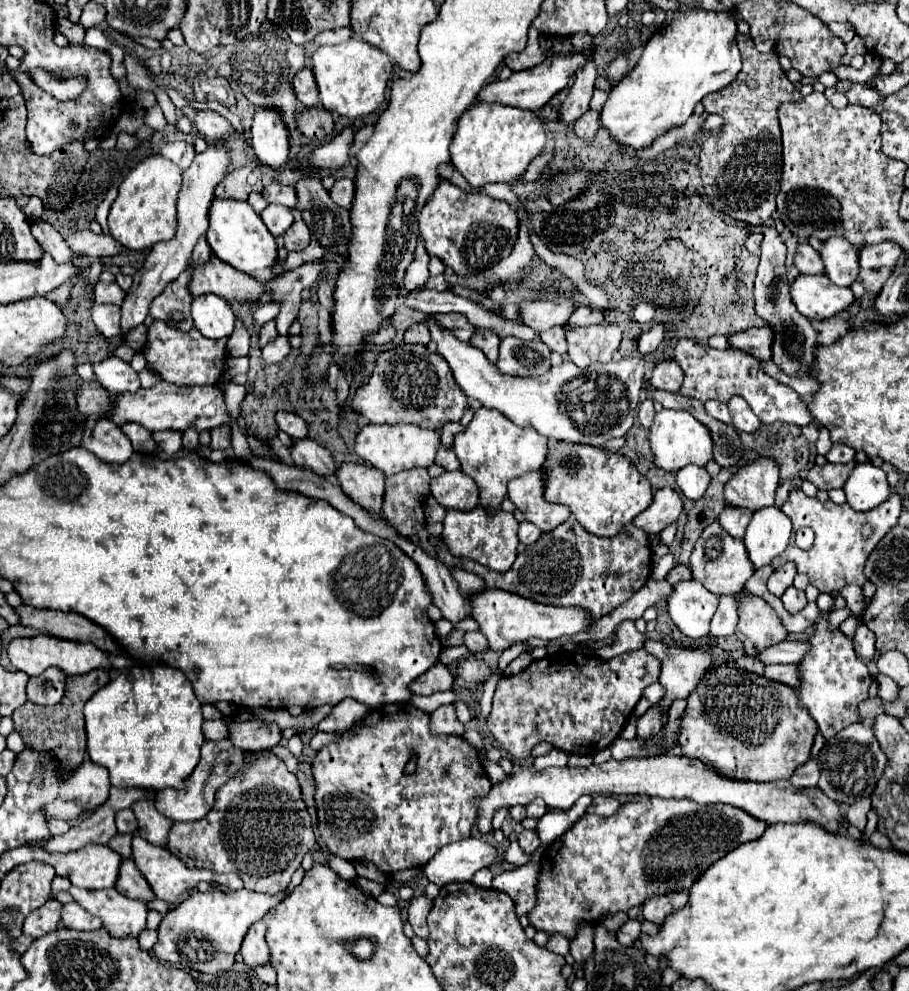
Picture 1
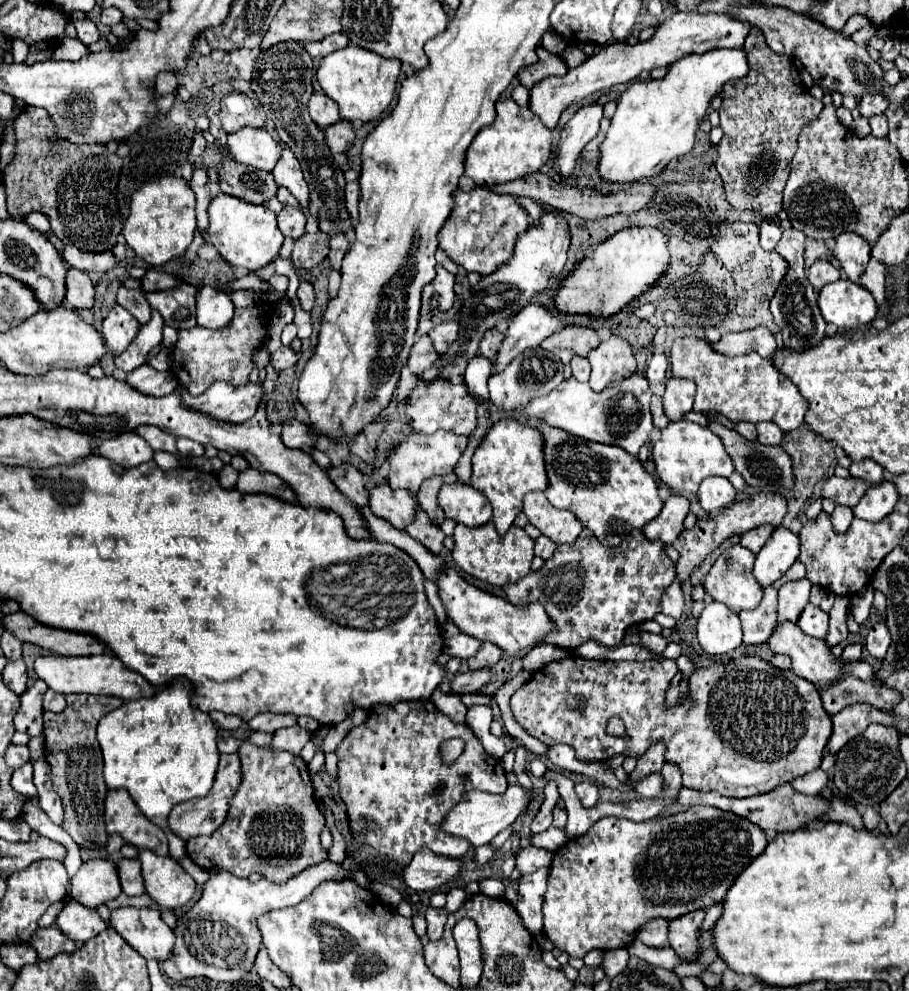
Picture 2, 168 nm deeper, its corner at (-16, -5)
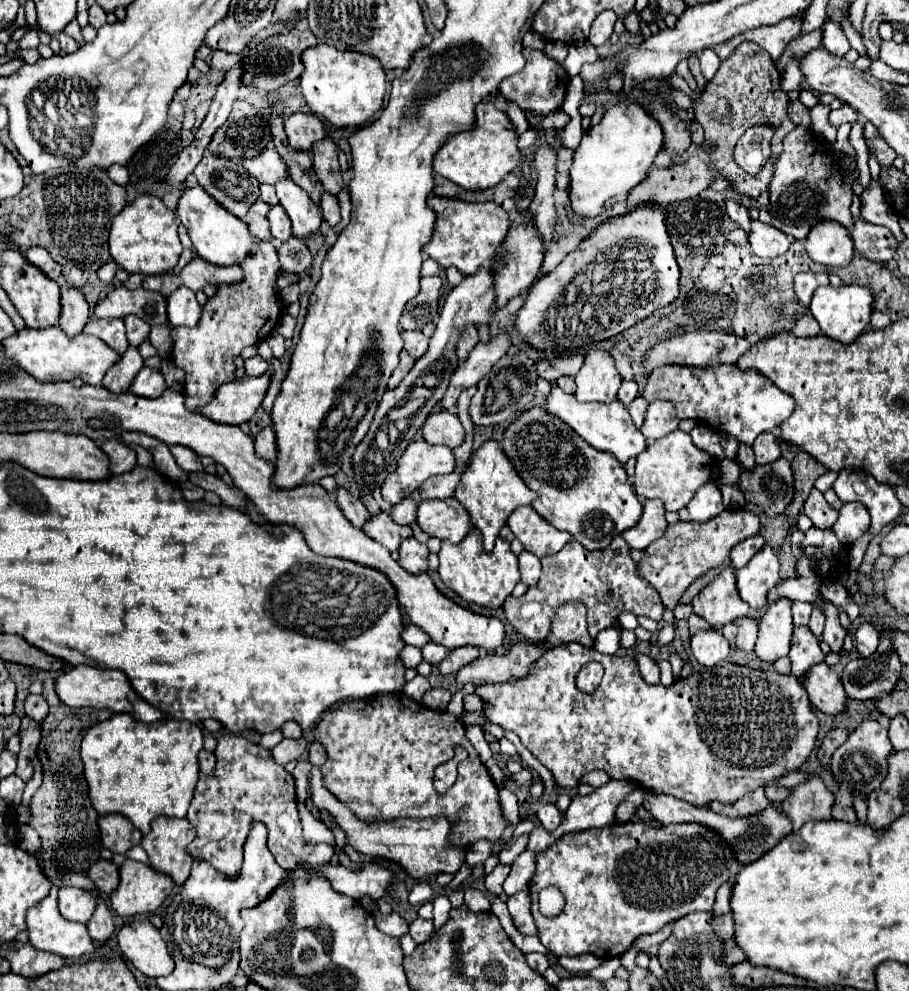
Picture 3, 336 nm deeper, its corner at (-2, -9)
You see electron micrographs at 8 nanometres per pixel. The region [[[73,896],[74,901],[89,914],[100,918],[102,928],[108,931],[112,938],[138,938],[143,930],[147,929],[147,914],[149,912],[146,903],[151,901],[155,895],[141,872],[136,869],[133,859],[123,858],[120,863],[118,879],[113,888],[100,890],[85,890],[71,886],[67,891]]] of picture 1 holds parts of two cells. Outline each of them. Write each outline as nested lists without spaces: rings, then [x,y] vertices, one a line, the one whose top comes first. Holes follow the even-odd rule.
[[[123,858],[120,863],[118,879],[113,886],[119,894],[128,898],[142,900],[144,903],[151,901],[155,895],[141,872],[136,869],[133,859]]]
[[[71,886],[67,891],[89,914],[100,918],[112,938],[138,938],[147,929],[146,903],[119,894],[116,888],[85,890]]]

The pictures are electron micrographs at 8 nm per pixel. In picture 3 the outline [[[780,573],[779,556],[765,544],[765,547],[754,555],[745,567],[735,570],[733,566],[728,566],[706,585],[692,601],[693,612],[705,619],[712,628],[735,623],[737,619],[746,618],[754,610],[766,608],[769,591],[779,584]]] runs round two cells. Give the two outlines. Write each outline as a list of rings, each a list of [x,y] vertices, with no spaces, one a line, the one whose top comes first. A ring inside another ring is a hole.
[[[767,544],[745,567],[735,570],[738,593],[752,611],[766,608],[769,591],[779,584],[780,573],[779,556]]]
[[[726,567],[692,601],[693,612],[712,628],[721,628],[746,618],[752,610],[743,602],[736,587],[735,568]]]

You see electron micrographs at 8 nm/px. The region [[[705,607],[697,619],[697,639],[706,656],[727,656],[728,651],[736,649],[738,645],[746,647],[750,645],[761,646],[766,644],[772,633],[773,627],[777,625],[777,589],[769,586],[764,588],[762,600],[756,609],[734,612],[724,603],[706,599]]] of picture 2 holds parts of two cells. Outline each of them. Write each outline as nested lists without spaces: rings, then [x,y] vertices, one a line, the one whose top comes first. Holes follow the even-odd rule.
[[[772,586],[764,588],[760,605],[756,609],[739,611],[737,615],[741,622],[744,647],[748,643],[764,646],[777,625],[777,589]]]
[[[706,599],[705,607],[697,619],[697,639],[706,656],[727,656],[728,651],[743,645],[743,632],[737,612],[729,609],[724,603]]]

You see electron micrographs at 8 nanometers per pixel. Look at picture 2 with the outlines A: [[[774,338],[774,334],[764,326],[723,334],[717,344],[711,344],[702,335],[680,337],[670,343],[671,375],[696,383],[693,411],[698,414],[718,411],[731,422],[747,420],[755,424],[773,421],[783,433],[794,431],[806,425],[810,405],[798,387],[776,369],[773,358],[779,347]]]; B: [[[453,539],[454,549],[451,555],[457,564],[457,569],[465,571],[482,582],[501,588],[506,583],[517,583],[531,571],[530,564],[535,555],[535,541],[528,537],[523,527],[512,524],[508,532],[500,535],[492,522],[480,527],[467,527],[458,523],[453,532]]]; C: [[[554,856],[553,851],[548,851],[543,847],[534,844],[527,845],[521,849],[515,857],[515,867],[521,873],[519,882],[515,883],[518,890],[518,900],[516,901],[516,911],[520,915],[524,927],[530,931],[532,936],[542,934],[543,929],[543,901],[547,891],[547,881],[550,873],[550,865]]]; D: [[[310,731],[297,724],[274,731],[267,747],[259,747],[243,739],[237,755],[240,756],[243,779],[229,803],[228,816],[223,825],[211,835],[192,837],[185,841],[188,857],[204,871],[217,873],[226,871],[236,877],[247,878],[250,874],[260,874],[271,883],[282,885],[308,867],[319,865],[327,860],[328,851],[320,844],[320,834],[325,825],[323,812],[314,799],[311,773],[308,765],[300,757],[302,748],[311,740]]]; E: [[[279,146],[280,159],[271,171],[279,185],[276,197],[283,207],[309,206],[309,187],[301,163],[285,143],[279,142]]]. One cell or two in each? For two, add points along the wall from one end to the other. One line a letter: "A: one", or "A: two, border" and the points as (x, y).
A: two, border (711, 344), (713, 348), (724, 354), (734, 355), (755, 351), (772, 360)
B: one
C: two, border (548, 868), (541, 866), (532, 872), (521, 875)
D: two, border (268, 746), (276, 750), (285, 750), (298, 756)
E: two, border (279, 186), (284, 186), (301, 205)

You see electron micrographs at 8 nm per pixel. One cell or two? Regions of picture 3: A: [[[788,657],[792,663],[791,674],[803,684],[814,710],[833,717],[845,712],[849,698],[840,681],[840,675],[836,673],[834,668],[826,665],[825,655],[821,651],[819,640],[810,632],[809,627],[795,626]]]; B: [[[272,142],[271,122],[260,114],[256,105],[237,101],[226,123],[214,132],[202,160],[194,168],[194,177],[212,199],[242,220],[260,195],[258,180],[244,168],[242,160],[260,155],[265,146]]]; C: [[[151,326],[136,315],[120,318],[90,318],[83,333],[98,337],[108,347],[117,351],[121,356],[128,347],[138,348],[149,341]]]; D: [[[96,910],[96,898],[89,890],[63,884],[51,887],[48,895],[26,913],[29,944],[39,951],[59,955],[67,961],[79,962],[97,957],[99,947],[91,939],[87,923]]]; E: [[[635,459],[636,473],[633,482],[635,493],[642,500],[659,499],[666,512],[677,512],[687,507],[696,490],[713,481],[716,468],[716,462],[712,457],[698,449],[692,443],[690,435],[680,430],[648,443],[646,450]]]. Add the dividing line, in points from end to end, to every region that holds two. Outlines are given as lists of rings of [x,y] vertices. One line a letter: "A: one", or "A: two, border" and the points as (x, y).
A: two, border (824, 662), (815, 665), (805, 676), (803, 682)
B: two, border (207, 150), (218, 156), (237, 158), (241, 161)
C: two, border (123, 319), (126, 340), (129, 346)
D: two, border (59, 886), (56, 893), (57, 910), (59, 913), (71, 921), (86, 924)
E: one

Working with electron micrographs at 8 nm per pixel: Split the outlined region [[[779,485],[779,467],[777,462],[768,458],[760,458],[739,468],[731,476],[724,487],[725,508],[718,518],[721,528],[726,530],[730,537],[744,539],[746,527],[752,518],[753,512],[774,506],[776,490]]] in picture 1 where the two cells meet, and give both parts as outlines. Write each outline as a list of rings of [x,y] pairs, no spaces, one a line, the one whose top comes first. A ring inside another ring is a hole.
[[[760,458],[739,468],[724,487],[725,506],[757,512],[774,506],[779,485],[777,462]]]
[[[725,506],[720,513],[718,522],[720,527],[730,534],[730,537],[741,540],[744,539],[746,527],[750,523],[752,515],[752,510]]]

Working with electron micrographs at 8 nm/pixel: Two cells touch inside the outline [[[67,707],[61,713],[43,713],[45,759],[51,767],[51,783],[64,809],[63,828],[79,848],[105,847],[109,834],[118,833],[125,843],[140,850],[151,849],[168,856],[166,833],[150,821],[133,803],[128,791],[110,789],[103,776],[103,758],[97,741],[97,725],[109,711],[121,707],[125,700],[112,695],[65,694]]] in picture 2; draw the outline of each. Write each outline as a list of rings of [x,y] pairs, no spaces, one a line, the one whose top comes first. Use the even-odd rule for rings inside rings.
[[[65,694],[67,707],[61,713],[43,713],[45,759],[51,767],[51,783],[64,809],[63,828],[79,848],[105,847],[109,834],[104,824],[104,801],[108,787],[104,782],[103,758],[97,741],[97,725],[109,711],[125,700],[112,695]]]
[[[122,788],[107,791],[104,824],[108,834],[120,834],[125,843],[140,850],[151,849],[156,855],[168,856],[166,833],[140,811],[128,791]]]

